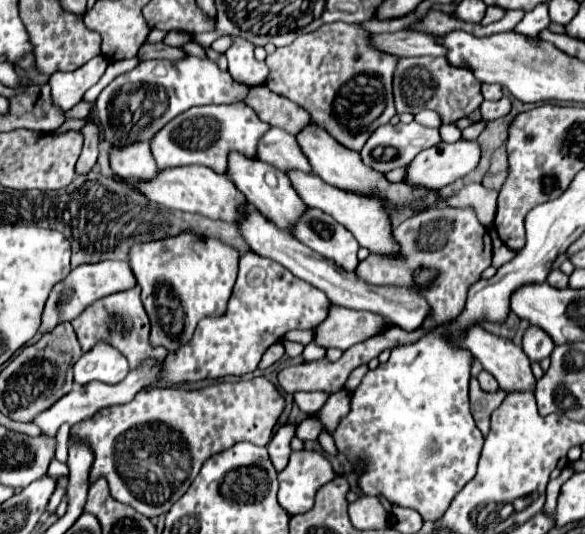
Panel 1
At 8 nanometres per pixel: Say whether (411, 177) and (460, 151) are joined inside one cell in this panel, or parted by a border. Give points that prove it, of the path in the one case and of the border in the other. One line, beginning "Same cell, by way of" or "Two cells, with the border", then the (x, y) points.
Same cell, by way of (436, 167)

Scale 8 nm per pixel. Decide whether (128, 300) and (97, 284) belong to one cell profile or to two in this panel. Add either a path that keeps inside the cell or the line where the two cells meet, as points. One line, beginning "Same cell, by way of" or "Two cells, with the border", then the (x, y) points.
Two cells, with the border (70, 322), (96, 301), (120, 291), (127, 291), (134, 288), (137, 284)

